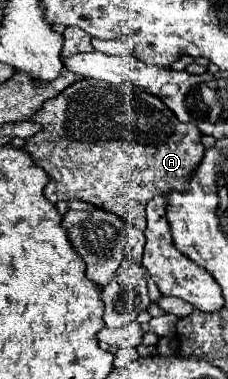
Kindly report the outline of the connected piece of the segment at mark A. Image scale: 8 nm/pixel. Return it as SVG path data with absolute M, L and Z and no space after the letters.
M80 79L56 97L48 99L30 121L42 125L42 129L26 139L24 151L30 153L32 161L50 177L44 197L52 203L70 201L74 197L84 199L90 205L120 215L140 231L146 227L148 201L154 195L188 191L188 179L196 173L196 167L204 155L204 145L200 141L202 133L192 123L180 123L156 95L144 93L138 87L120 87L104 81Z

